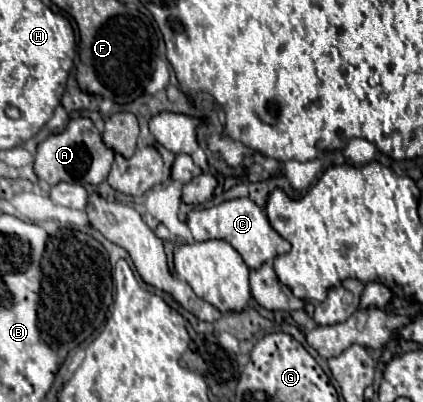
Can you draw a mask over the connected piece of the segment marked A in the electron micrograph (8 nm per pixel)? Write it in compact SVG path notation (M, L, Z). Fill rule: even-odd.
M78 117L68 123L62 133L54 133L38 145L36 159L34 159L34 173L40 181L48 185L56 185L60 181L66 183L80 183L80 185L98 185L106 179L114 161L114 153L104 147L98 129L92 125L90 119Z

